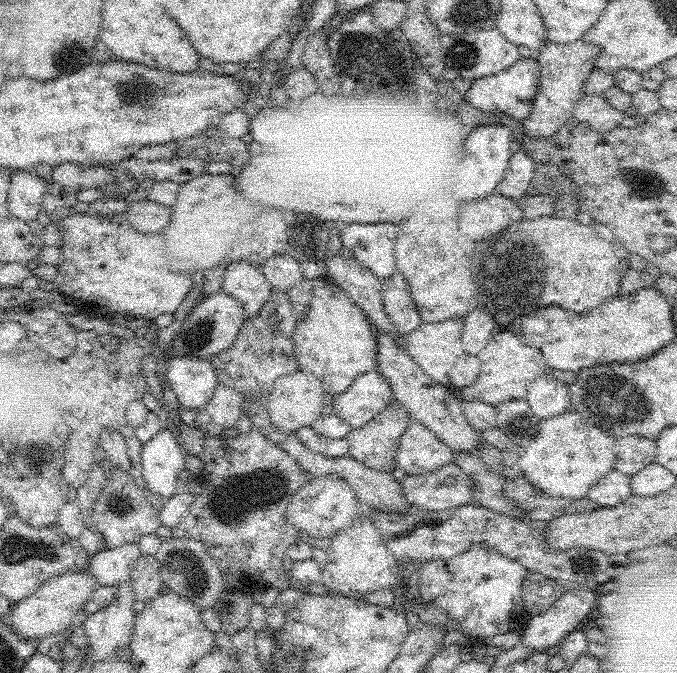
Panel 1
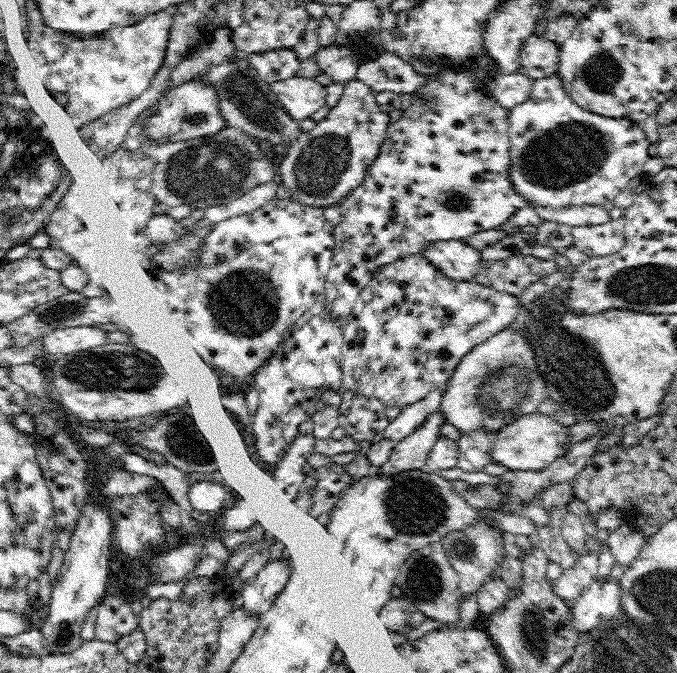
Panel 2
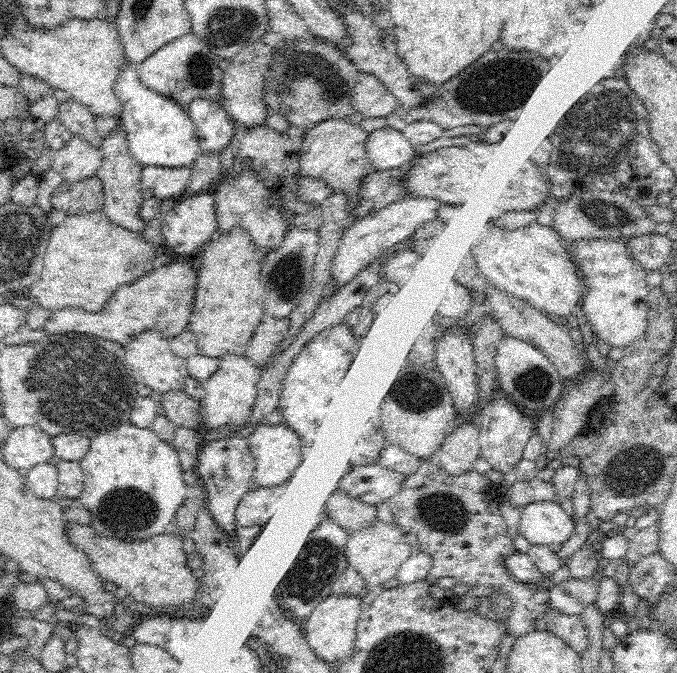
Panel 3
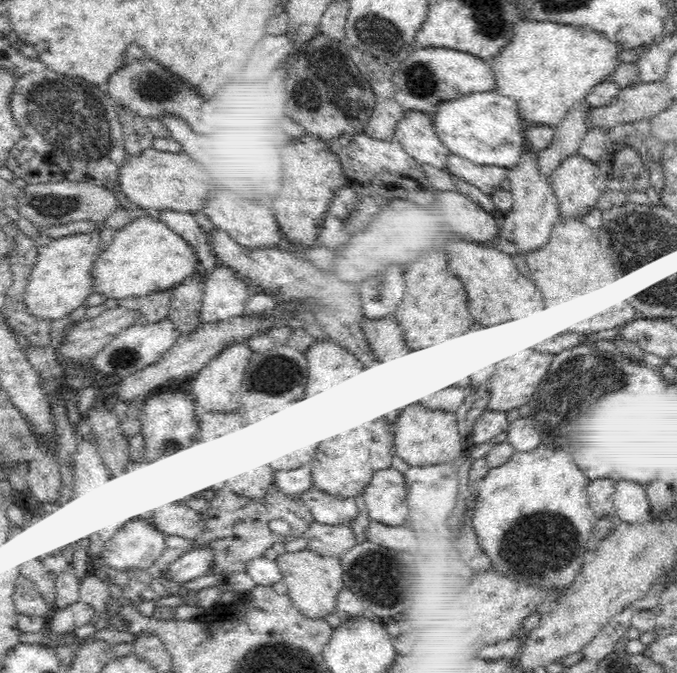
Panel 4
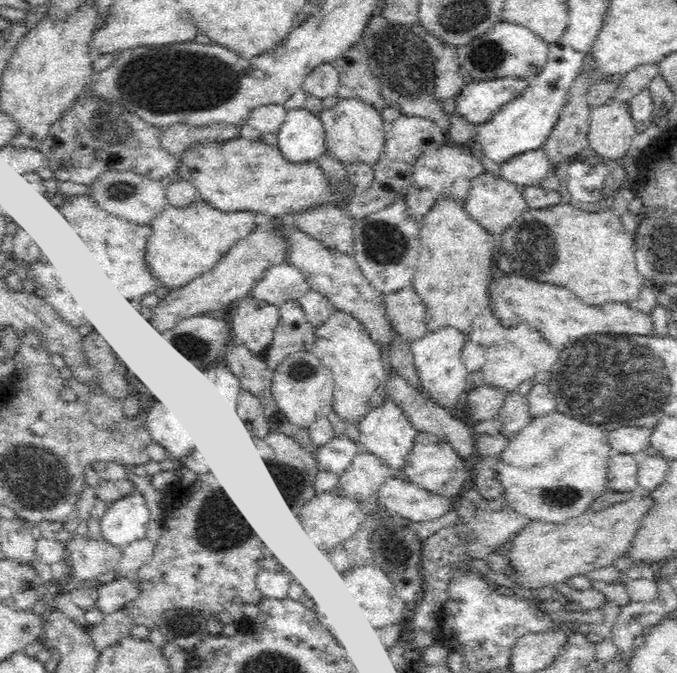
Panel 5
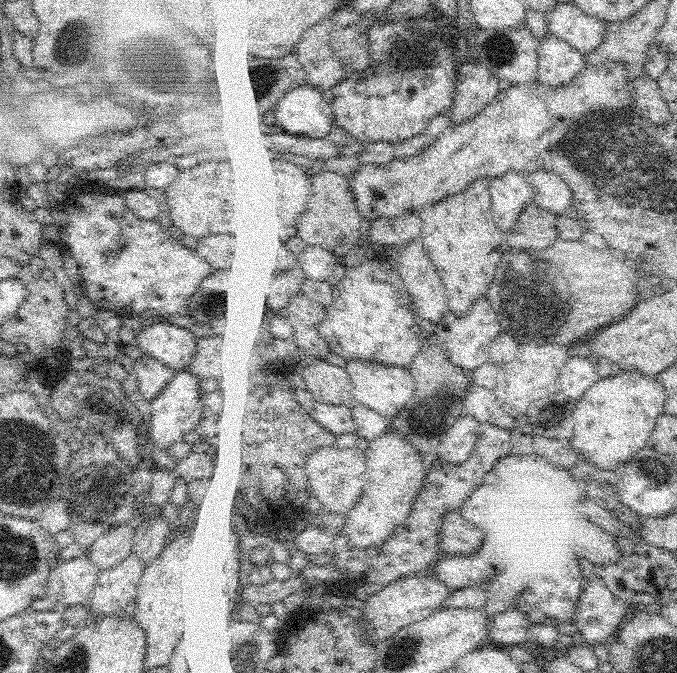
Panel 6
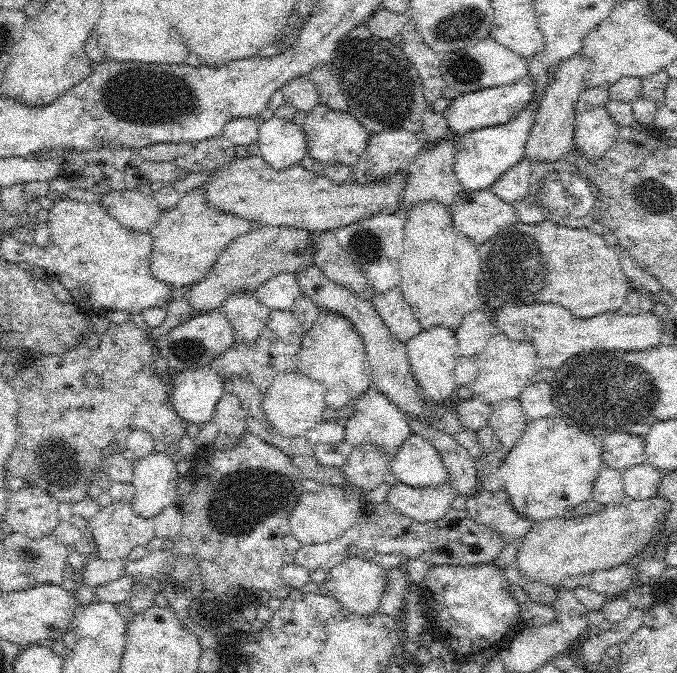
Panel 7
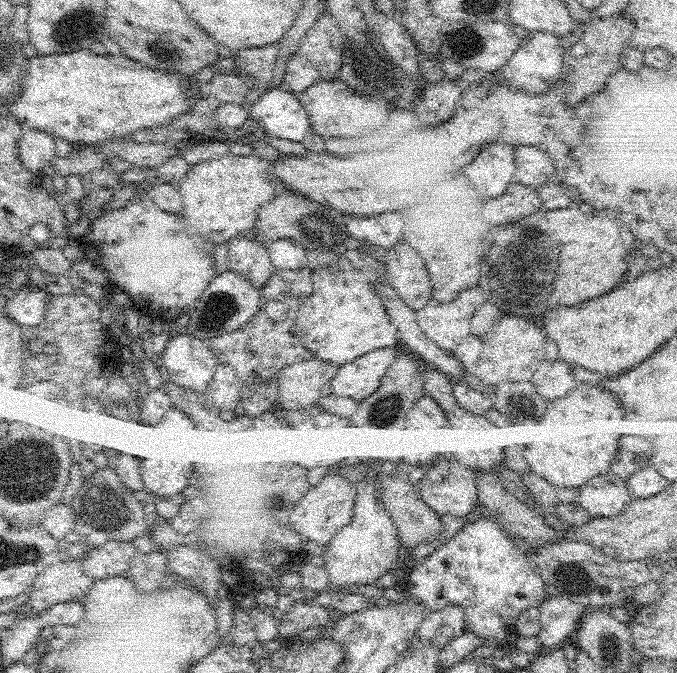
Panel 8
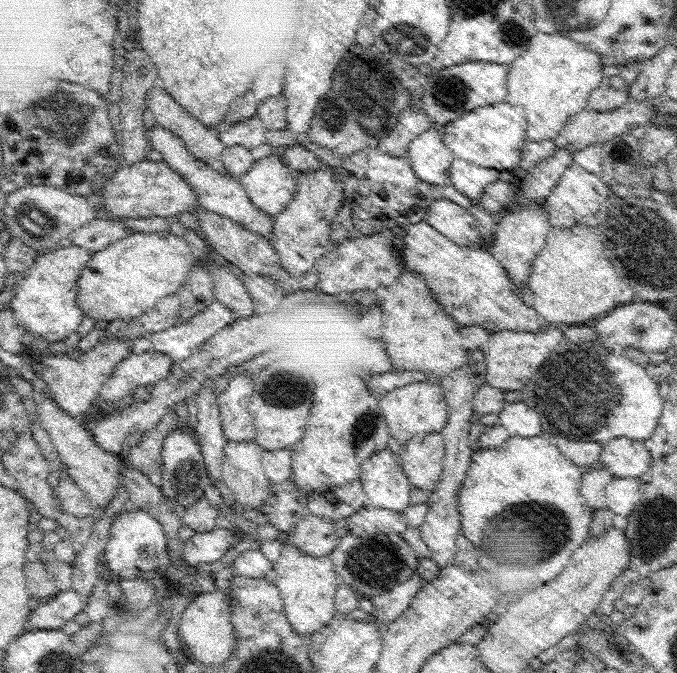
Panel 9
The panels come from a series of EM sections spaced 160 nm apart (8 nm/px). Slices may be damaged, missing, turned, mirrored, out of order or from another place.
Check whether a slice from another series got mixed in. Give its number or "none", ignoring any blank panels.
2

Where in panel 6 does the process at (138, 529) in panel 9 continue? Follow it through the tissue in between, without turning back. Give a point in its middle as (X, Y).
(177, 409)

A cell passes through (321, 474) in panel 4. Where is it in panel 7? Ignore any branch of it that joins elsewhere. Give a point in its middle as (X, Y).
(332, 351)

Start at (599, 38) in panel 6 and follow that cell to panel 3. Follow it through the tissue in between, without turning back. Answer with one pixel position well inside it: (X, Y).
(154, 14)

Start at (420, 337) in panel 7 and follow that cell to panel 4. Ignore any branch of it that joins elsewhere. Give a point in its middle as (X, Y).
(425, 439)

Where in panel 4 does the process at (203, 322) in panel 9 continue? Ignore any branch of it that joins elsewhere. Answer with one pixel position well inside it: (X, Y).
(225, 294)

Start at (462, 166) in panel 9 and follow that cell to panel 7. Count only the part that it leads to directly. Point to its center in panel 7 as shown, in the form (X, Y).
(514, 186)

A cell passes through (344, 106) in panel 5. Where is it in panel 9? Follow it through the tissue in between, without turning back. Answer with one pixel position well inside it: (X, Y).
(301, 235)

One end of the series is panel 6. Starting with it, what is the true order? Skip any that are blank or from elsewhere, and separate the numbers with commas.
6, 8, 1, 7, 5, 3, 4, 9

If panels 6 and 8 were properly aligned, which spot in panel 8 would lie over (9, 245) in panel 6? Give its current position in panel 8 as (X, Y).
(53, 247)

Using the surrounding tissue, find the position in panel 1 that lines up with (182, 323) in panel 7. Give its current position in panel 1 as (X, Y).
(183, 320)

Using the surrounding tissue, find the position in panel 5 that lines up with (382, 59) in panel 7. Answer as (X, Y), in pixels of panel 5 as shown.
(404, 42)

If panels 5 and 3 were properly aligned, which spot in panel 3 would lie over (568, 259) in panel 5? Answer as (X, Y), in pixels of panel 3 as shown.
(103, 266)

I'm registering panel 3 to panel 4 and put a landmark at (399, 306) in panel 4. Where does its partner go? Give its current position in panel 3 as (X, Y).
(267, 317)

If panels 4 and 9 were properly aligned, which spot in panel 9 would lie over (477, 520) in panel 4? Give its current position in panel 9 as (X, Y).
(470, 497)

